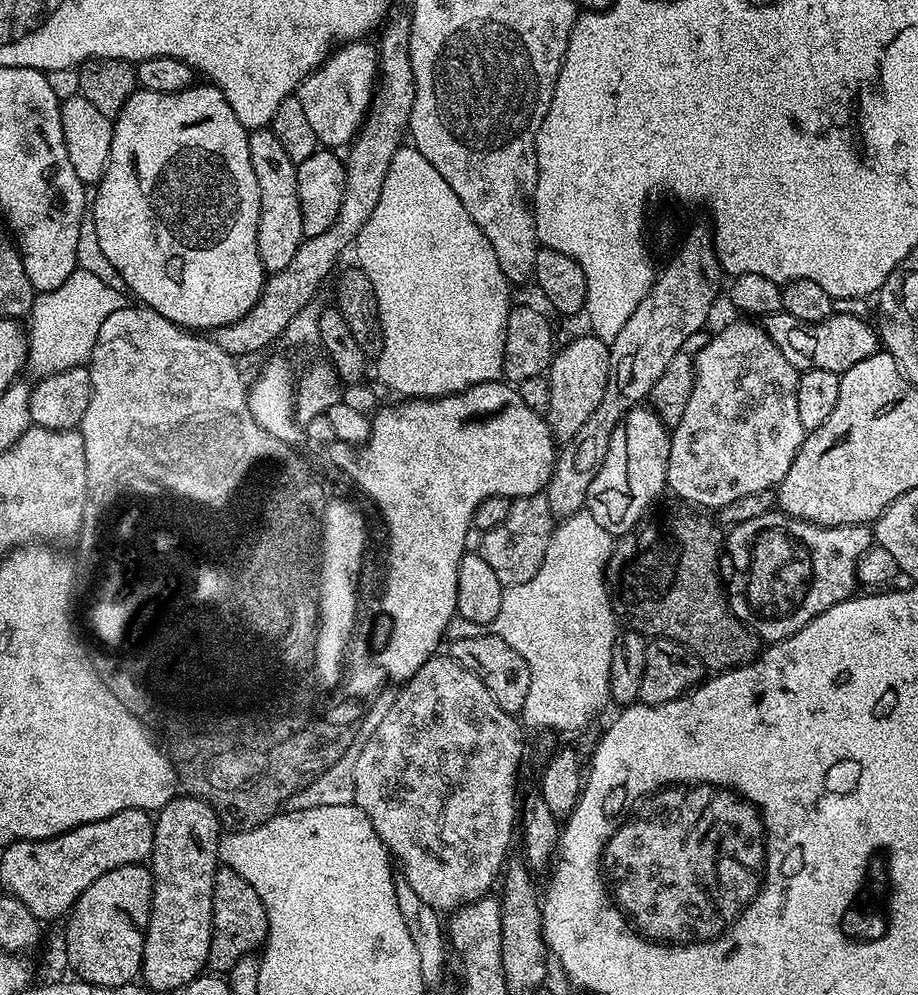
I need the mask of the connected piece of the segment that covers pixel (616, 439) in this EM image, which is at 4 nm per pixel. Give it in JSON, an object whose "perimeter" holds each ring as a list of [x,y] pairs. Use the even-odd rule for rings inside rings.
{"perimeter":[[[651,407],[631,408],[622,422],[618,422],[610,438],[610,450],[606,450],[606,458],[598,474],[594,474],[594,482],[590,482],[590,490],[584,499],[586,511],[602,530],[619,538],[645,519],[648,504],[659,498],[660,491],[663,493],[668,483],[671,441],[669,429]]]}

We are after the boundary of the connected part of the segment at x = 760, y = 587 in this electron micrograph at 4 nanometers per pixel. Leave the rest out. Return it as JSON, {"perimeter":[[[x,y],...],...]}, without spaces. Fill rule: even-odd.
{"perimeter":[[[773,510],[762,518],[738,522],[727,529],[722,552],[726,557],[726,599],[732,613],[764,642],[779,642],[798,634],[818,614],[843,600],[851,600],[857,591],[858,558],[873,547],[874,532],[867,524],[843,524],[822,528],[809,520],[799,520]]]}

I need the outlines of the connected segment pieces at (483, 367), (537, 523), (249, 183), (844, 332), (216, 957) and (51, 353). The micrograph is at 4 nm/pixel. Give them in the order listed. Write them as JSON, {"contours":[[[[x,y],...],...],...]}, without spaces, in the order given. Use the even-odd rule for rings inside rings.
{"contours":[[[[402,146],[394,154],[394,158],[390,162],[390,170],[386,174],[386,182],[382,186],[382,194],[378,198],[378,206],[374,206],[374,214],[370,214],[370,222],[366,222],[366,226],[362,226],[360,237],[354,241],[354,253],[356,252],[355,263],[366,274],[366,278],[370,278],[370,286],[374,286],[374,298],[376,299],[376,309],[380,315],[380,333],[384,339],[384,345],[379,356],[374,360],[374,372],[376,368],[376,376],[389,388],[392,392],[397,392],[400,398],[415,398],[417,400],[434,400],[438,396],[452,396],[455,392],[466,390],[475,384],[485,384],[491,380],[500,380],[504,374],[504,322],[502,319],[502,308],[500,312],[500,292],[496,288],[492,288],[492,272],[494,273],[494,264],[490,259],[487,251],[480,252],[480,244],[482,248],[482,237],[480,231],[475,226],[467,226],[468,228],[456,228],[456,212],[458,216],[458,205],[456,203],[456,195],[454,190],[450,190],[450,182],[446,182],[446,178],[442,178],[442,174],[438,174],[438,170],[434,170],[434,166],[430,166],[430,162],[426,162],[426,158],[422,158],[422,154],[414,146]]],[[[544,492],[515,497],[510,506],[510,514],[506,514],[506,522],[483,533],[479,554],[486,558],[494,574],[498,574],[498,582],[505,586],[530,582],[530,578],[538,574],[542,558],[546,558],[546,546],[550,546],[553,527],[554,517],[548,510],[548,497]]],[[[196,82],[192,87],[183,88],[180,92],[155,92],[149,88],[140,88],[132,93],[131,98],[112,120],[112,130],[108,164],[95,185],[96,197],[93,200],[91,197],[90,218],[98,234],[98,246],[102,246],[102,254],[106,254],[110,266],[118,270],[124,288],[129,293],[132,291],[143,307],[152,308],[162,314],[162,318],[182,330],[215,330],[238,322],[258,302],[266,279],[262,258],[258,258],[260,195],[258,178],[254,178],[254,166],[250,162],[249,129],[244,128],[238,118],[234,118],[234,110],[230,110],[230,102],[226,102],[222,90],[207,82]]],[[[786,311],[775,312],[763,317],[762,327],[765,334],[782,350],[786,362],[794,366],[797,372],[806,370],[834,370],[841,373],[850,370],[854,362],[870,358],[878,351],[878,332],[863,315],[852,315],[837,311],[830,318],[817,324],[803,324],[794,314]]],[[[223,866],[217,867],[212,899],[212,941],[207,967],[213,973],[226,974],[243,956],[253,955],[267,938],[268,915],[262,906],[262,898],[258,898],[258,890],[254,890],[254,886],[250,886],[242,874],[234,874],[234,870]]],[[[79,270],[72,272],[58,290],[39,293],[26,317],[27,371],[39,378],[87,365],[92,358],[98,330],[102,330],[102,322],[106,322],[114,310],[125,307],[123,295],[121,289],[106,286],[102,278]]]]}

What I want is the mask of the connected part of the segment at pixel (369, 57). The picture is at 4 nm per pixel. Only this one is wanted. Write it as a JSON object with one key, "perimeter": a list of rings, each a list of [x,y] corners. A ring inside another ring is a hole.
{"perimeter":[[[353,40],[351,44],[339,45],[332,55],[300,81],[294,95],[302,102],[302,111],[314,129],[317,145],[328,150],[351,145],[372,104],[377,79],[377,49],[373,45],[371,48],[364,40]]]}

